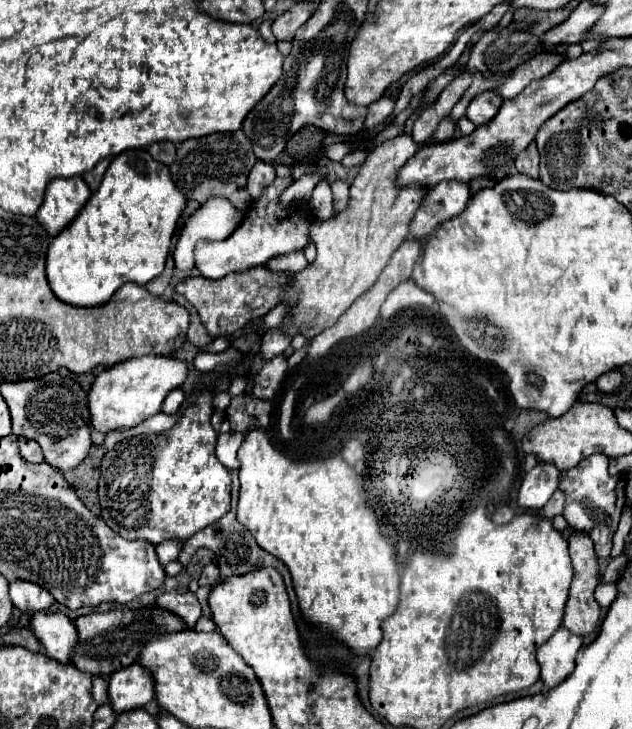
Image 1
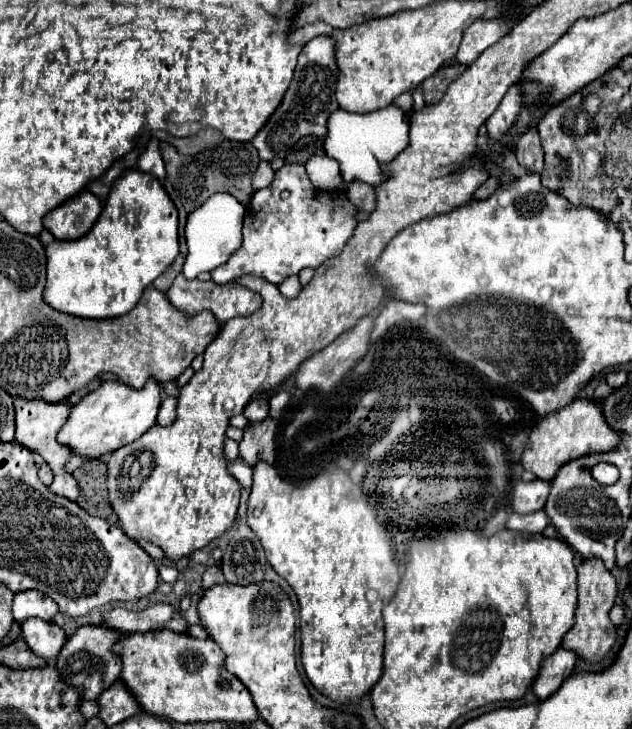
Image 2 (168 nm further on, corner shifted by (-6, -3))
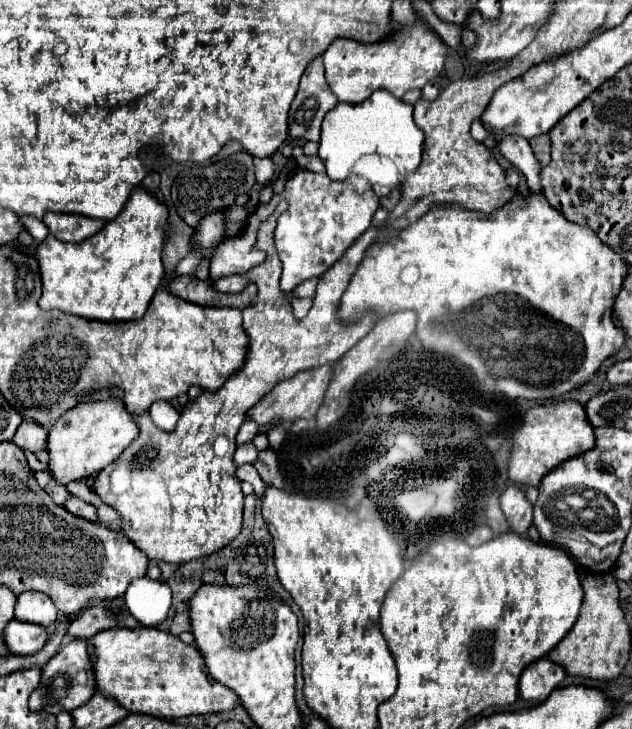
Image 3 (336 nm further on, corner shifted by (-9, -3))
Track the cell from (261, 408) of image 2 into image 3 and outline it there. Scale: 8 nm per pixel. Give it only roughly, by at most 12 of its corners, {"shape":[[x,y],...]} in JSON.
{"shape":[[244,421],[236,435],[236,443],[252,441],[258,431],[254,421]]}

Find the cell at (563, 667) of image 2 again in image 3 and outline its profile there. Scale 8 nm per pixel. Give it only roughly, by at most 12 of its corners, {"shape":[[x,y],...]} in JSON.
{"shape":[[548,657],[528,665],[520,697],[542,703],[564,681],[566,669]]}

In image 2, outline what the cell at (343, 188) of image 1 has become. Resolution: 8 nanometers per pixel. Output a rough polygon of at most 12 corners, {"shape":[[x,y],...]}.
{"shape":[[355,181],[347,185],[353,205],[361,211],[375,209],[375,189]]}

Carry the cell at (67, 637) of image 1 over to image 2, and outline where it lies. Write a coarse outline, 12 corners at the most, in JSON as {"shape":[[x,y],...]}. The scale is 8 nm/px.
{"shape":[[39,619],[23,621],[21,637],[37,657],[59,655],[63,629]]}

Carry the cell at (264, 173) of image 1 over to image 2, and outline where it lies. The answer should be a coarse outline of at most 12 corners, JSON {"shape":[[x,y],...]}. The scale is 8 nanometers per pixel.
{"shape":[[261,161],[253,175],[253,189],[267,187],[275,171]]}

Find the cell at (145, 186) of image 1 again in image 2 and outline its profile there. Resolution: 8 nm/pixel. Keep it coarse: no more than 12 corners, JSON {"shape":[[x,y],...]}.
{"shape":[[155,177],[117,181],[85,237],[45,245],[43,301],[127,315],[177,253]]}

